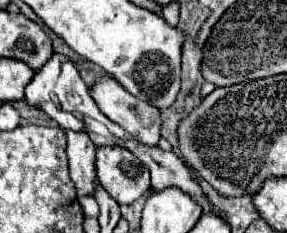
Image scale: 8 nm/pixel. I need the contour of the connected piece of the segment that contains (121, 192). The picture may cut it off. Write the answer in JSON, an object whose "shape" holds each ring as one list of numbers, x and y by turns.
{"shape":[[98,148,96,176,118,204,132,204,150,188,150,170,126,148]]}

